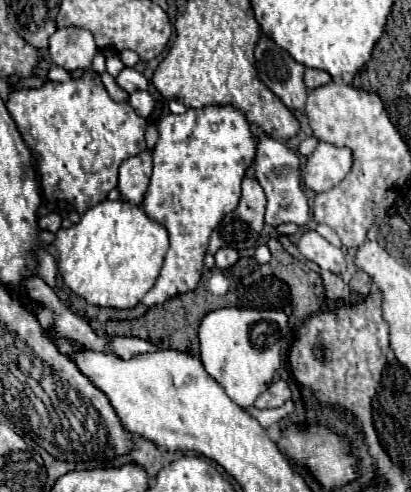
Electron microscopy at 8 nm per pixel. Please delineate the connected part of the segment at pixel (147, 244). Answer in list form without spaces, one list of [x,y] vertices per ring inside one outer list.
[[[105,199],[95,207],[91,207],[77,225],[69,229],[59,229],[55,235],[55,249],[57,249],[57,269],[63,275],[63,283],[75,295],[83,297],[89,305],[131,309],[155,285],[165,253],[169,249],[169,239],[167,231],[159,223],[149,219],[141,207],[121,199],[119,201]]]

